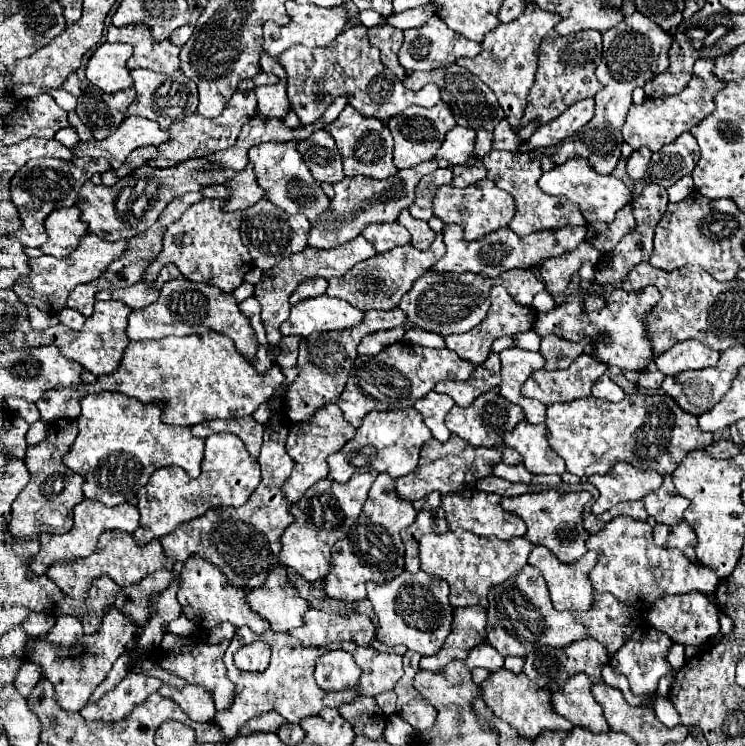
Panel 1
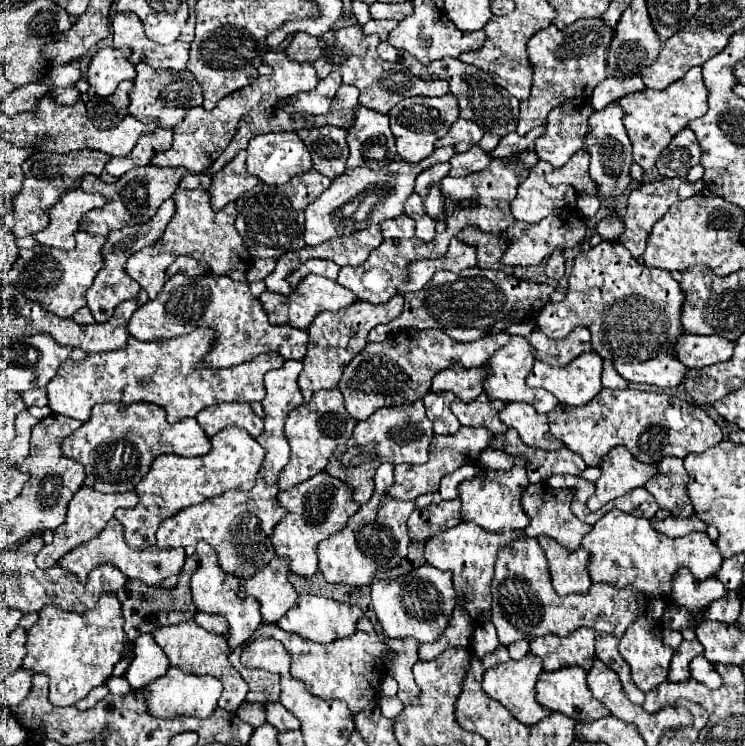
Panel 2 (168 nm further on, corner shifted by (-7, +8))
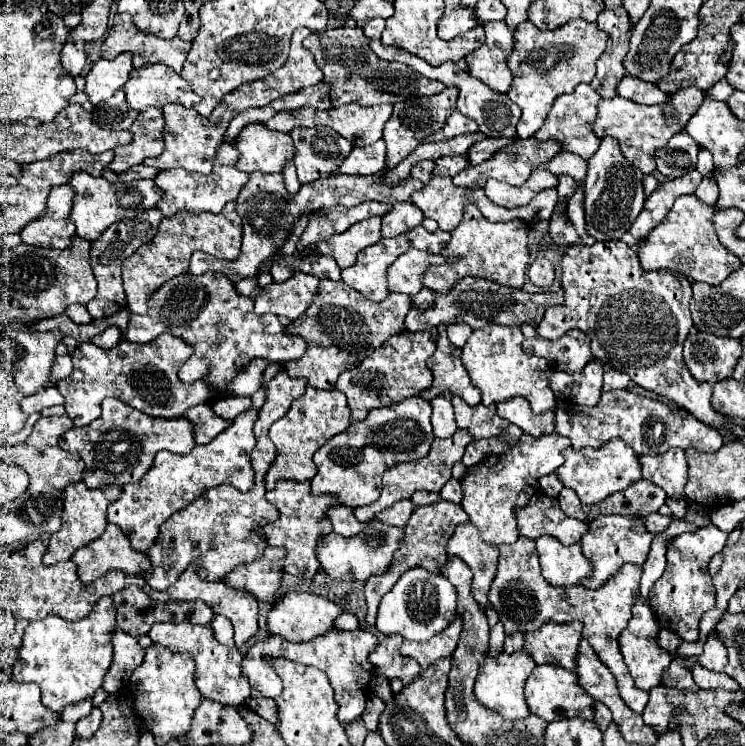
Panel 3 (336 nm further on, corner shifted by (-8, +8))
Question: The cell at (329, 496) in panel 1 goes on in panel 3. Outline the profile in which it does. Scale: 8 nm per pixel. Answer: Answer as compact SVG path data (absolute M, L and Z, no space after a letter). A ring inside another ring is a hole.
M278 481L276 489L266 493L266 499L278 507L280 517L276 523L268 523L260 529L260 533L264 531L266 535L266 543L268 545L278 545L286 549L286 563L284 563L284 571L298 577L298 579L310 579L318 569L320 563L316 559L314 549L316 543L326 537L328 533L332 533L332 523L328 521L328 509L332 505L340 505L340 501L336 501L336 497L332 497L332 493L324 493L324 495L312 495L310 491L310 481L304 483L296 483L296 481Z

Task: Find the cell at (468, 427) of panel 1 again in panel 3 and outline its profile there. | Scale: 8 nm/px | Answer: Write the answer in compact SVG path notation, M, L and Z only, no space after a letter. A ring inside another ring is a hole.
M452 397L452 405L454 405L454 413L456 413L456 425L460 429L468 429L474 439L494 437L510 425L508 421L498 417L496 405L486 407L486 405L478 403L474 407L468 407L464 403L464 399L460 399L460 397Z

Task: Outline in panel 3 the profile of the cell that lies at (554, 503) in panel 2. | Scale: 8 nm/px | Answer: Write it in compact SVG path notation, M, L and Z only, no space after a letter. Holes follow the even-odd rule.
M536 491L526 507L514 511L518 521L518 531L524 537L538 539L540 535L552 535L562 545L580 543L582 535L588 533L588 523L570 519L558 505L554 497Z

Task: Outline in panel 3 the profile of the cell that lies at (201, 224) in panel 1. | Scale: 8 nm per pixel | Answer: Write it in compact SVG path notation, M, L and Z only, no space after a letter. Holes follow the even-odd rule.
M226 203L226 207L218 215L204 211L204 213L176 213L176 217L162 219L156 237L148 245L142 245L134 255L122 261L122 279L128 295L128 309L132 313L144 315L148 311L148 299L152 297L152 293L168 279L184 273L184 261L190 261L192 251L204 251L218 259L234 261L240 253L242 243L240 225L242 223L234 203Z

